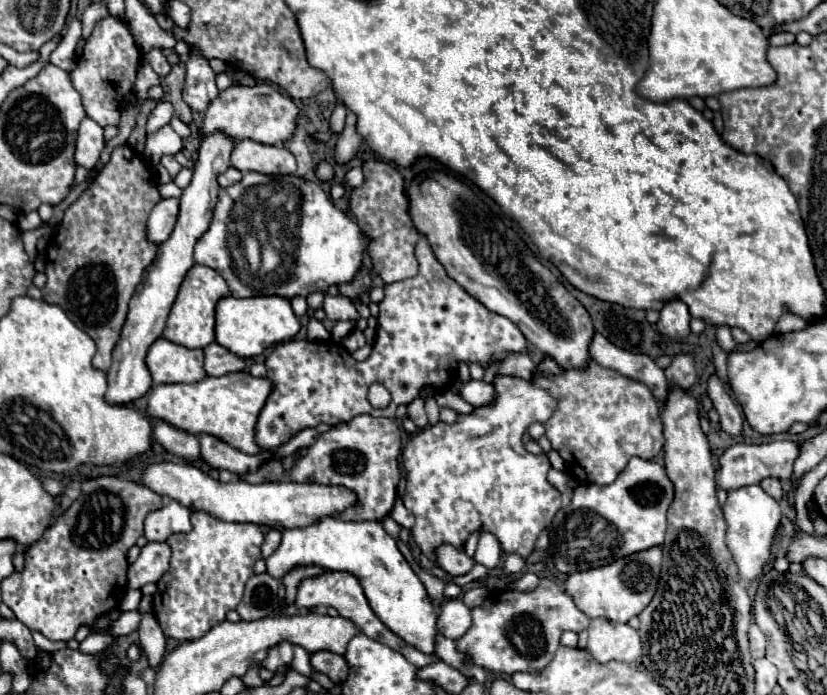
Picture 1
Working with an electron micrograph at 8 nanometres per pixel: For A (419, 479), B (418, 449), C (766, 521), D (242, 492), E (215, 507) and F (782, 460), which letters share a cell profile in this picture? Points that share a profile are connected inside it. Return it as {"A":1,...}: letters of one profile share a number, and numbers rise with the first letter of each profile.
{"A":1,"B":1,"C":2,"D":3,"E":3,"F":4}

